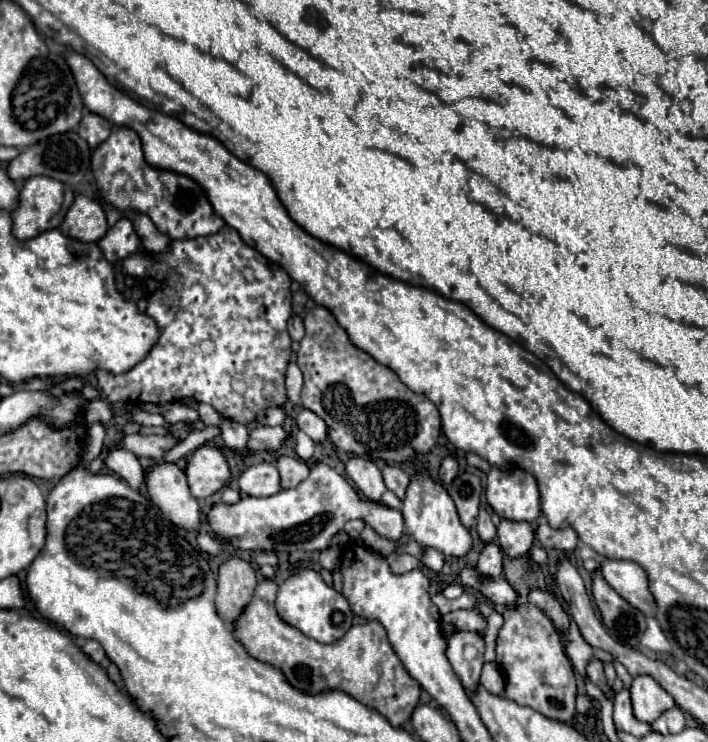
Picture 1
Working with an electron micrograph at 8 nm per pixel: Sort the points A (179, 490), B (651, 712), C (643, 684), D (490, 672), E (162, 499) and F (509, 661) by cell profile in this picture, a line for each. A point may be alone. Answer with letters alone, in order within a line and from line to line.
A E
B C
D
F

